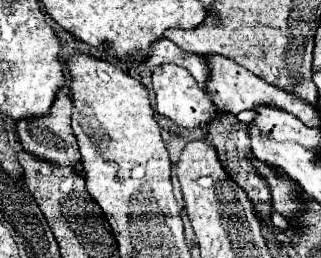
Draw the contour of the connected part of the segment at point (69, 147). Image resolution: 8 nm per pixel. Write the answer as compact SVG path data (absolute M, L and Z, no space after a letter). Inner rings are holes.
M63 87L57 93L57 99L53 103L53 109L49 111L49 115L45 117L35 117L33 121L19 121L17 123L17 135L21 139L21 145L27 153L45 159L45 161L53 161L59 167L75 167L81 163L81 155L79 155L79 147L77 147L77 139L73 135L71 129L71 111L73 111L73 101L71 101L71 91L69 87Z

